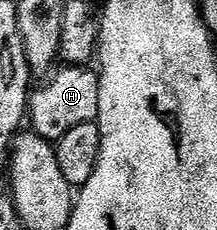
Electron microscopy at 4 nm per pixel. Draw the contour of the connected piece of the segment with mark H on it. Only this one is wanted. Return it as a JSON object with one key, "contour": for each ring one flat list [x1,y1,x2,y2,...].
{"contour":[[89,66,58,67,42,88,32,89,27,109,28,123,33,123,30,124,32,131,47,141,56,142,63,138,63,134,67,134,67,130,75,130,75,126,92,124,96,121,101,78,94,69,93,72,91,69]]}

